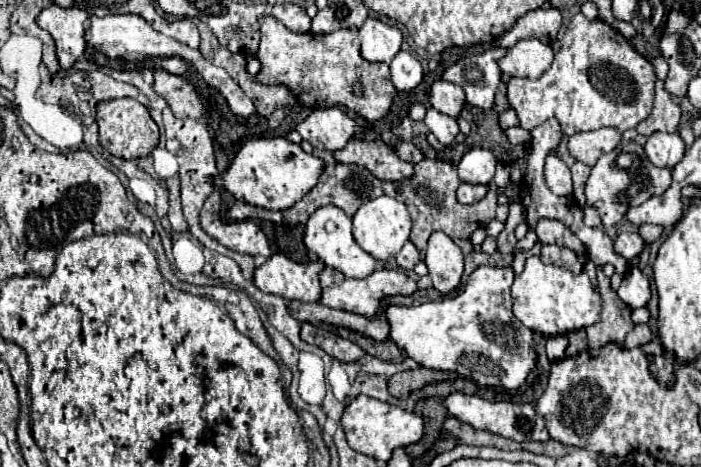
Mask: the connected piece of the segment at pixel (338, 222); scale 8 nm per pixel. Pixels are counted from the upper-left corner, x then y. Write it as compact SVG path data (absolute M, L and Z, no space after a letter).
M324 205L324 207L318 207L308 223L306 223L306 231L304 231L304 245L308 251L316 253L318 259L328 265L328 267L334 267L338 271L342 271L346 277L354 277L354 279L364 279L366 275L370 275L378 261L368 255L366 251L362 251L358 247L358 243L354 241L352 237L352 219L336 205Z

